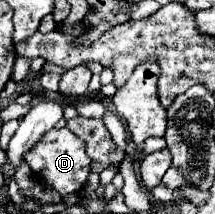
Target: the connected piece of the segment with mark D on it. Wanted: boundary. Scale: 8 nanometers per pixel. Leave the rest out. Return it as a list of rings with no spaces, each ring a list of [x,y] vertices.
[[[52,128],[50,132],[46,132],[42,136],[40,142],[36,142],[24,156],[24,160],[28,162],[28,166],[32,168],[32,172],[46,182],[48,186],[52,186],[54,190],[58,190],[60,194],[74,194],[80,192],[88,180],[90,174],[90,158],[86,156],[86,146],[82,144],[82,140],[78,140],[68,128]]]

